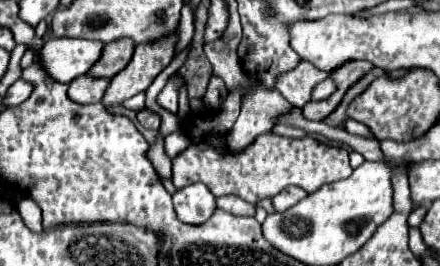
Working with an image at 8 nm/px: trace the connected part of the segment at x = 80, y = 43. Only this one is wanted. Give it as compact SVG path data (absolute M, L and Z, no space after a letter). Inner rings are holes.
M51 38L43 50L41 50L41 66L45 66L45 72L51 78L57 78L61 84L69 84L77 76L83 76L101 56L103 44L93 40L81 40L81 38Z

